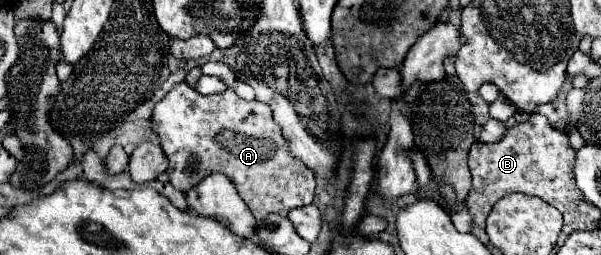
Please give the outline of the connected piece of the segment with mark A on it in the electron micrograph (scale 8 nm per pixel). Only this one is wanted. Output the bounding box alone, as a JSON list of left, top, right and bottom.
[151,83,315,221]

